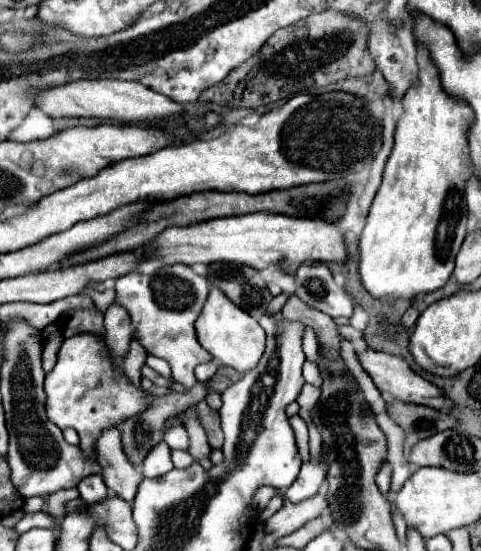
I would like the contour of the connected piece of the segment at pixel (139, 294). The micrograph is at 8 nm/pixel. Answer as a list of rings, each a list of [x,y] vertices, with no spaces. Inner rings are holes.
[[[186,264],[162,266],[154,274],[126,274],[116,280],[116,304],[124,306],[132,318],[134,336],[140,338],[148,354],[164,358],[172,368],[174,382],[190,390],[198,380],[194,368],[202,362],[210,362],[212,356],[200,346],[194,322],[202,312],[210,286],[204,276],[192,272]]]

